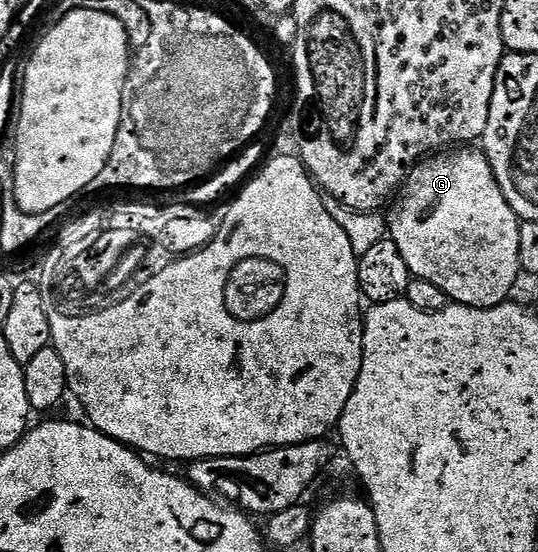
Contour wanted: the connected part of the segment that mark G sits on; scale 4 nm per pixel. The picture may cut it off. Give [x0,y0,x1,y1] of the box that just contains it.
[388,148,520,308]

